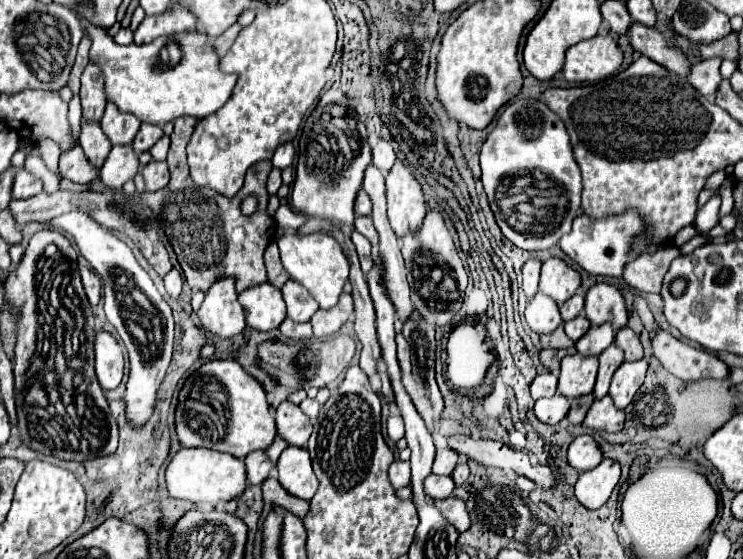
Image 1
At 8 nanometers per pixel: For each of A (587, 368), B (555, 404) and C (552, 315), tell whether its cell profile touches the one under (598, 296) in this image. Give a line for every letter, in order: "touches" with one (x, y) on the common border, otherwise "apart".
A: apart
B: apart
C: apart

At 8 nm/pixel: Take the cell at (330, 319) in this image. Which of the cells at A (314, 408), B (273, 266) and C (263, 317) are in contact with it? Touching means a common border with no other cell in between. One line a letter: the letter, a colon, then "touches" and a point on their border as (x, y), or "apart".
A: apart
B: apart
C: apart

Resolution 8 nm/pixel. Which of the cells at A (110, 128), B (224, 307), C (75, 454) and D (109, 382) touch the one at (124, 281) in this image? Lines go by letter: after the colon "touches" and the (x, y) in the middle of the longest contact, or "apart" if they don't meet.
A: apart
B: apart
C: touches (65, 234)
D: touches (121, 344)

